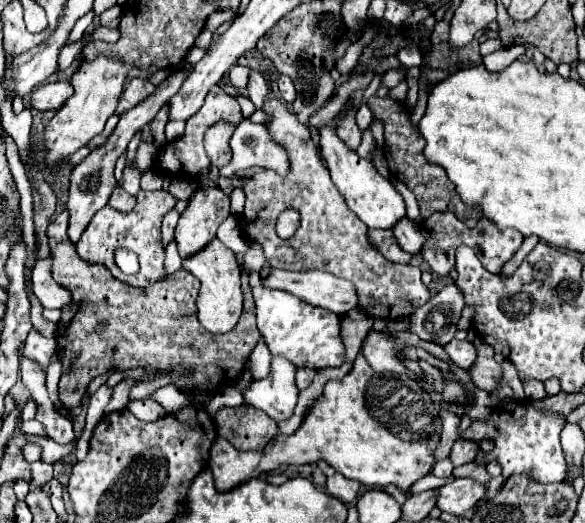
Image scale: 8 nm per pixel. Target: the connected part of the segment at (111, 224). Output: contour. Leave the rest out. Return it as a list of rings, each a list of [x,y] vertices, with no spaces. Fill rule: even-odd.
[[[140,191],[138,199],[136,199],[136,207],[132,213],[120,213],[114,211],[112,207],[104,207],[100,209],[90,225],[86,227],[86,231],[82,233],[76,251],[78,255],[88,261],[88,263],[98,263],[98,265],[106,265],[110,269],[110,273],[114,277],[118,277],[120,281],[134,285],[134,287],[148,287],[150,283],[154,283],[156,279],[162,279],[162,271],[164,271],[164,249],[160,245],[160,225],[162,225],[162,217],[176,205],[176,197],[172,197],[168,191]],[[116,247],[128,247],[130,251],[134,251],[140,259],[140,271],[136,275],[124,275],[116,263],[114,263],[114,251]]]

